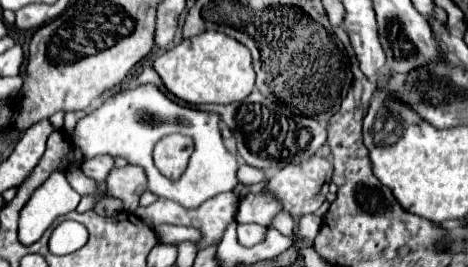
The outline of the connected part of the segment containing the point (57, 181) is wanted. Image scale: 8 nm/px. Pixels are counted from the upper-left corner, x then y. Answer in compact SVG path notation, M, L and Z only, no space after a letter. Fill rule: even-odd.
M54 172L28 200L20 212L20 230L18 238L22 244L34 244L44 230L58 218L76 210L80 194L68 186L68 180L62 172Z

